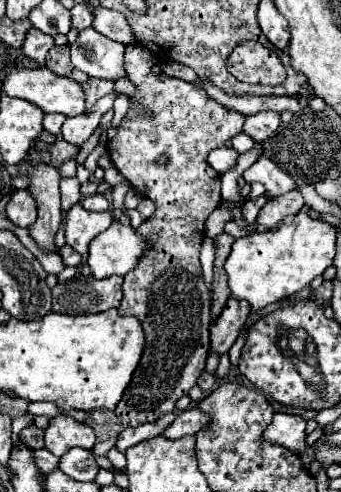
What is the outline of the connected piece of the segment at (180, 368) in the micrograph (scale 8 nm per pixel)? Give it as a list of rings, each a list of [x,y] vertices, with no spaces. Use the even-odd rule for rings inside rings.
[[[127,45],[125,49],[125,71],[129,79],[137,85],[139,93],[131,97],[133,101],[141,101],[149,111],[153,113],[153,119],[133,119],[125,123],[113,139],[107,141],[107,151],[113,161],[113,165],[129,179],[135,191],[139,191],[143,197],[149,197],[155,203],[155,215],[147,219],[141,227],[137,227],[137,233],[143,235],[149,241],[149,249],[143,253],[135,269],[131,269],[123,277],[123,301],[117,307],[119,315],[133,315],[139,319],[143,331],[145,331],[145,347],[139,361],[139,367],[133,373],[133,379],[129,387],[125,389],[121,401],[117,403],[115,411],[99,409],[91,411],[85,419],[85,425],[89,425],[95,435],[95,455],[107,455],[107,451],[115,445],[119,433],[127,427],[137,427],[143,423],[151,423],[165,413],[175,409],[175,403],[179,397],[187,395],[187,391],[197,383],[201,371],[205,369],[207,349],[209,349],[209,323],[211,323],[211,295],[209,289],[203,283],[201,277],[201,263],[199,263],[199,249],[205,237],[205,219],[211,215],[213,209],[221,203],[221,189],[219,189],[219,173],[207,165],[207,155],[223,147],[229,139],[241,133],[245,115],[237,111],[229,111],[223,105],[219,105],[215,99],[211,99],[205,89],[167,77],[165,73],[153,75],[153,53],[143,45]],[[167,155],[167,165],[157,165],[157,157]]]

